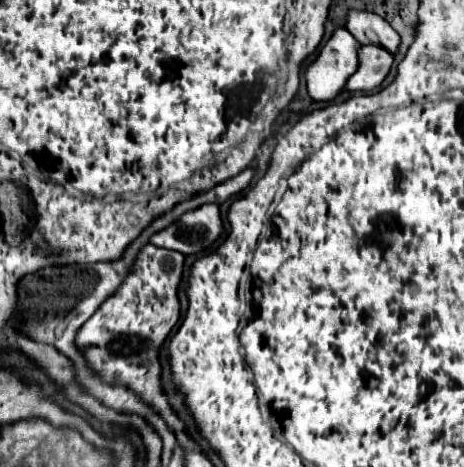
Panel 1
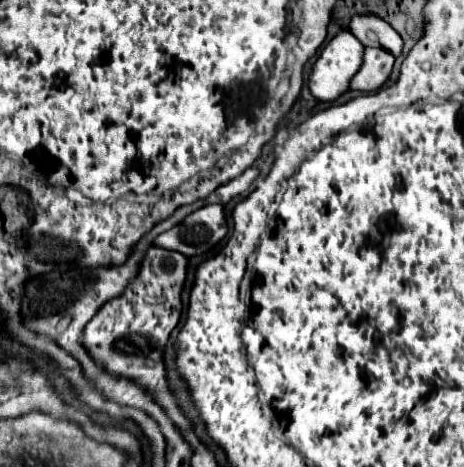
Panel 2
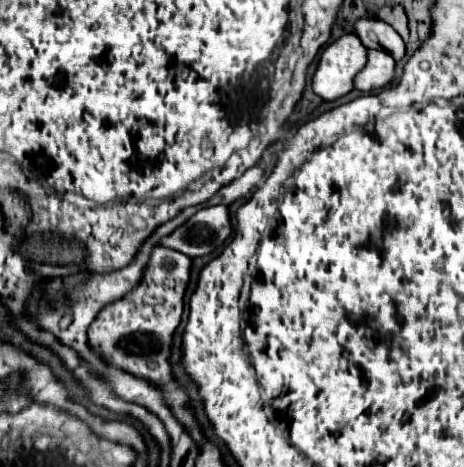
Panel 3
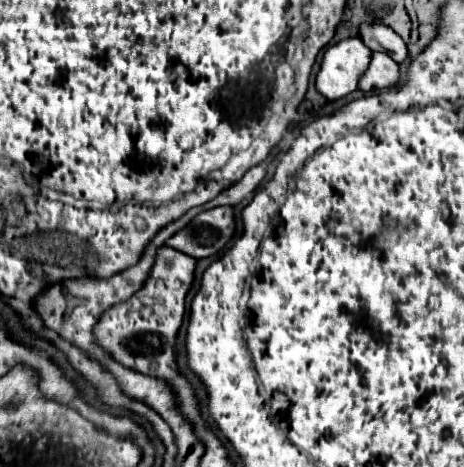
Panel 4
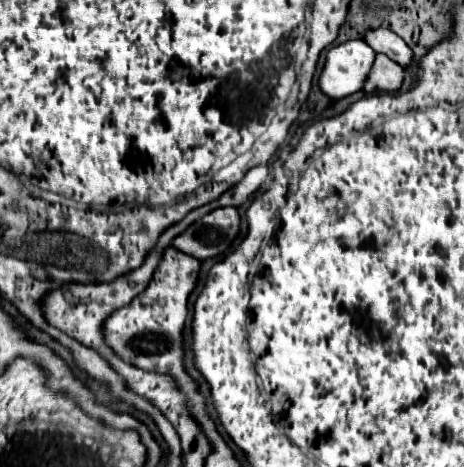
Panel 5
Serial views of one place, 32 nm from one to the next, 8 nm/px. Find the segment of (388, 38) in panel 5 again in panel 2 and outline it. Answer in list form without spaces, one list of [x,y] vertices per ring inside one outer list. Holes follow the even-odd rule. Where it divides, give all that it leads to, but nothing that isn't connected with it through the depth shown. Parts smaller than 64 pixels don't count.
[[[354,16],[350,22],[350,32],[364,44],[372,48],[384,48],[394,58],[402,54],[402,38],[400,34],[388,26],[378,16]]]

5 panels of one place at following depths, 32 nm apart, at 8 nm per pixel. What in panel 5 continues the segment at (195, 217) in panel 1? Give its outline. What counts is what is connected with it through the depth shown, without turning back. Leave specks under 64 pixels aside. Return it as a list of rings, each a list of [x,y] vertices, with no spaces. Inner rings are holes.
[[[218,208],[194,222],[184,234],[180,234],[172,246],[198,258],[214,258],[224,254],[240,234],[238,208]]]

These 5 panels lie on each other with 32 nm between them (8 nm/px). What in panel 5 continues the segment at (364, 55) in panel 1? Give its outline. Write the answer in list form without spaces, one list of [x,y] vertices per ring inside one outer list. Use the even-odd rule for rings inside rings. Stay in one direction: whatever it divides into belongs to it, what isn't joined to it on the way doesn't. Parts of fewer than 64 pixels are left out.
[[[384,54],[376,56],[374,68],[366,80],[364,92],[398,92],[404,82],[404,68]]]

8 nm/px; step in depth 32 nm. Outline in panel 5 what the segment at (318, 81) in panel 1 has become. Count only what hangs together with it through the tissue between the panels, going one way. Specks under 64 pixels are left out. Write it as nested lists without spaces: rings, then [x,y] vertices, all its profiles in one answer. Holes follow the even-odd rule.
[[[350,40],[330,48],[320,74],[322,92],[330,98],[344,98],[360,92],[374,60],[376,52],[364,40]]]

